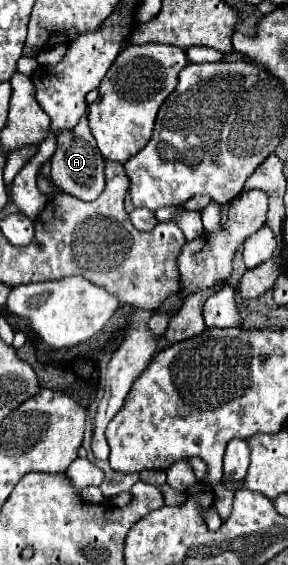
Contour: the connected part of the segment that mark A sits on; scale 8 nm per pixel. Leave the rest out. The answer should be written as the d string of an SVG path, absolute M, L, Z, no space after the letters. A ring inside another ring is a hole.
M86 116L80 120L76 130L72 130L72 132L74 134L56 134L58 150L50 160L50 164L52 164L50 180L56 188L56 192L70 194L74 198L90 202L90 200L96 200L104 192L104 186L106 186L104 158L100 158L100 150L96 150L96 140L92 138L92 134L88 130Z

